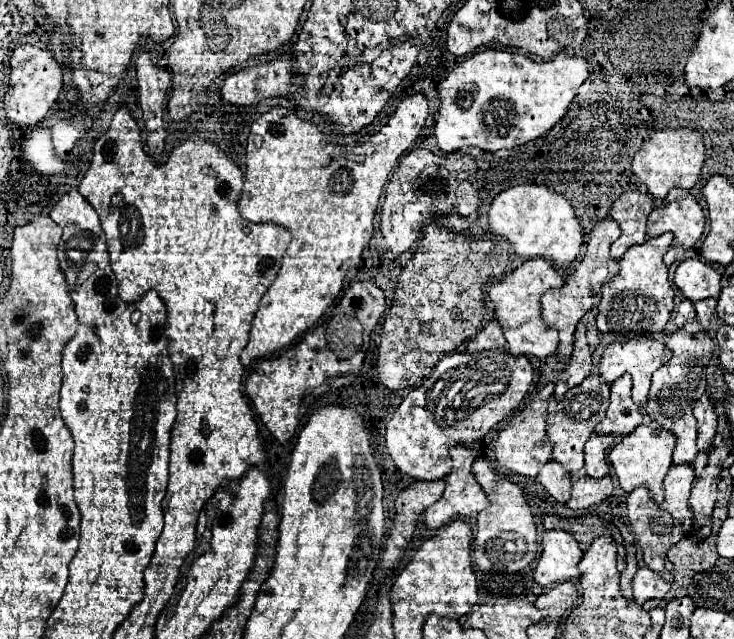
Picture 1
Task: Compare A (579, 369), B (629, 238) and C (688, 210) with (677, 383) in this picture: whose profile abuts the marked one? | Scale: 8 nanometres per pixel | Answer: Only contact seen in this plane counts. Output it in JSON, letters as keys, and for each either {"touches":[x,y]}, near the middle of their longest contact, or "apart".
{"A":"apart","B":"apart","C":"apart"}

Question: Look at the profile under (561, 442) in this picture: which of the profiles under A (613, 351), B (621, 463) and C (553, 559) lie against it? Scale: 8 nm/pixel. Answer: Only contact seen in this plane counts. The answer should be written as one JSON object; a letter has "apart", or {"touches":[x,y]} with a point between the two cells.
{"A":{"touches":[605,380]},"B":"apart","C":"apart"}

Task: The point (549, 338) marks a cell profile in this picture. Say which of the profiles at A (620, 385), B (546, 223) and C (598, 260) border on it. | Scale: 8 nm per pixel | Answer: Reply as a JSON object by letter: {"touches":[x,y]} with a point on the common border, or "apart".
{"A":"apart","B":{"touches":[545,259]},"C":{"touches":[544,319]}}

